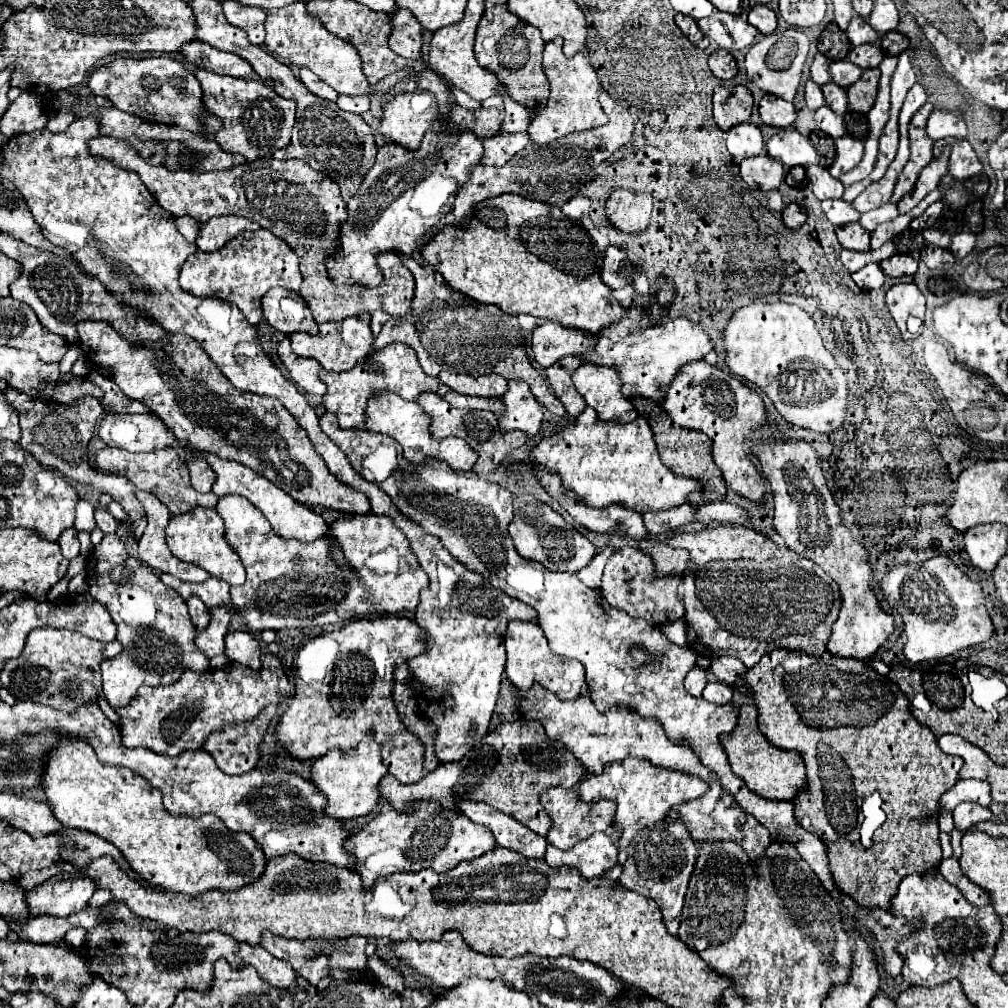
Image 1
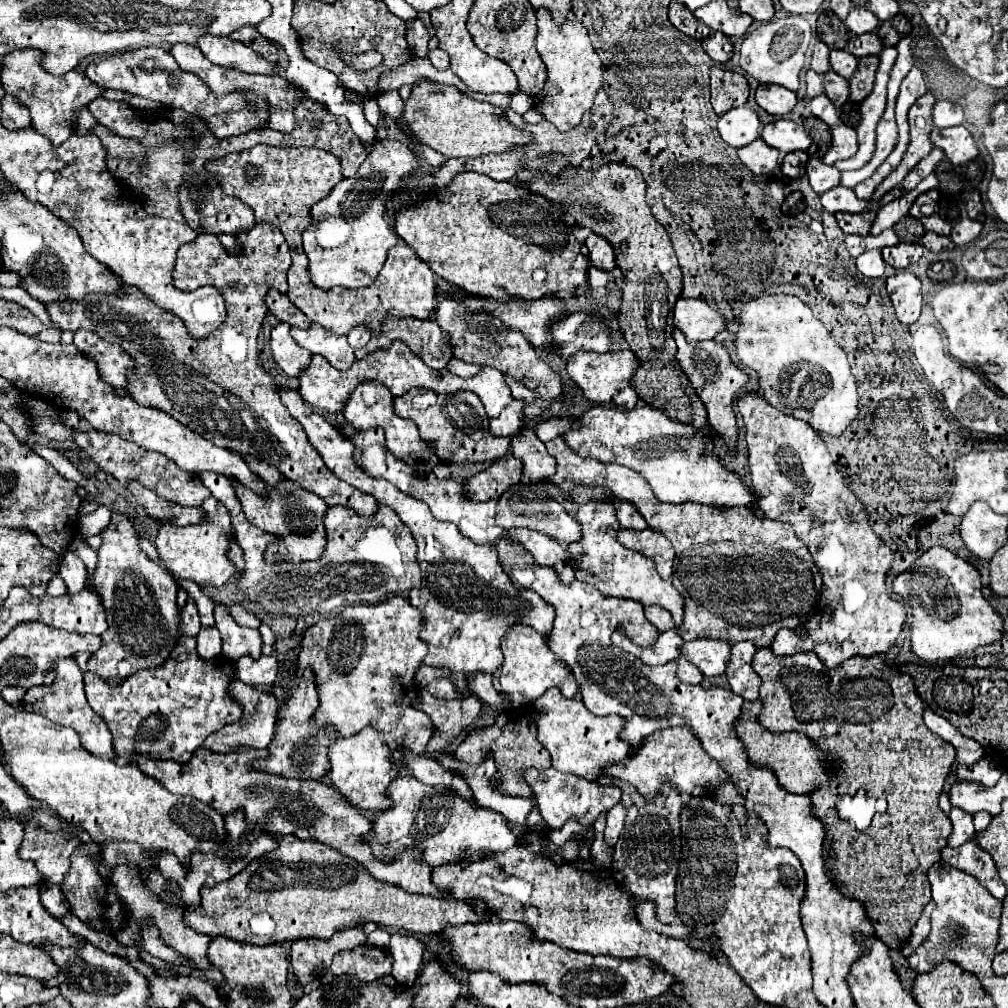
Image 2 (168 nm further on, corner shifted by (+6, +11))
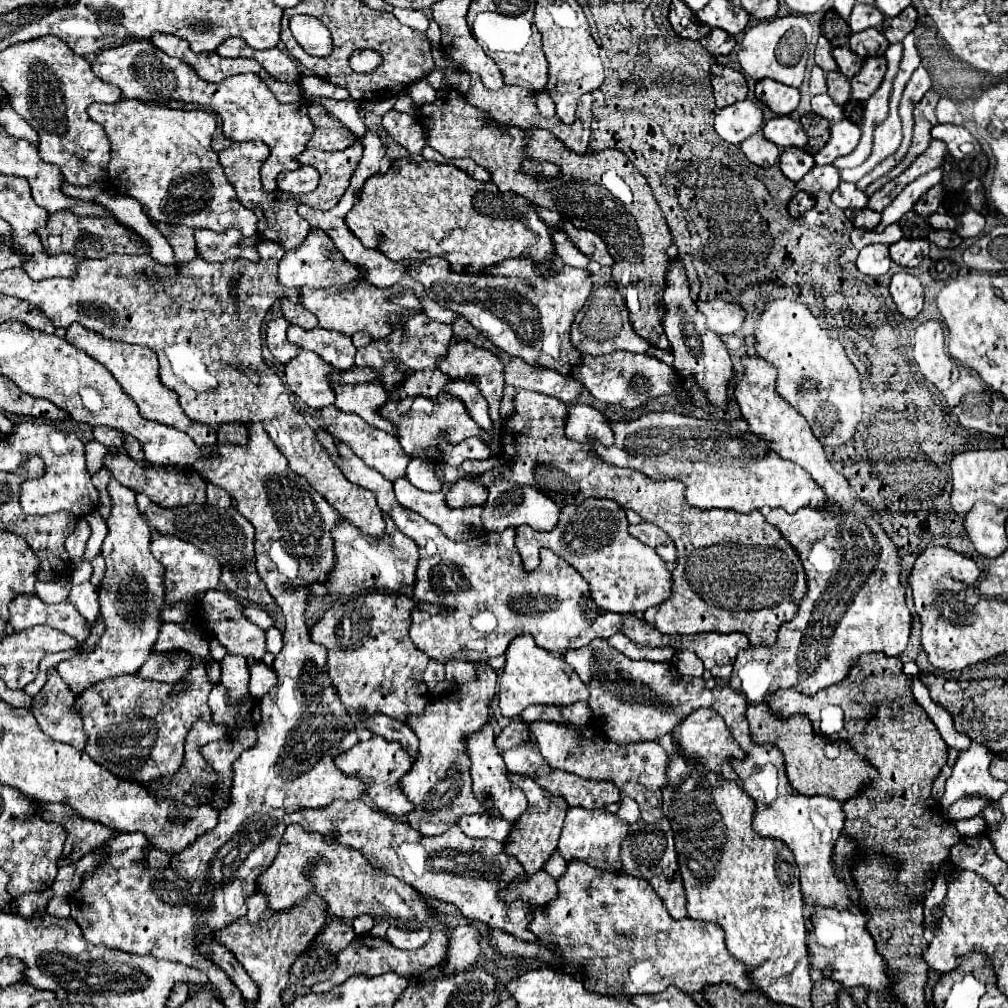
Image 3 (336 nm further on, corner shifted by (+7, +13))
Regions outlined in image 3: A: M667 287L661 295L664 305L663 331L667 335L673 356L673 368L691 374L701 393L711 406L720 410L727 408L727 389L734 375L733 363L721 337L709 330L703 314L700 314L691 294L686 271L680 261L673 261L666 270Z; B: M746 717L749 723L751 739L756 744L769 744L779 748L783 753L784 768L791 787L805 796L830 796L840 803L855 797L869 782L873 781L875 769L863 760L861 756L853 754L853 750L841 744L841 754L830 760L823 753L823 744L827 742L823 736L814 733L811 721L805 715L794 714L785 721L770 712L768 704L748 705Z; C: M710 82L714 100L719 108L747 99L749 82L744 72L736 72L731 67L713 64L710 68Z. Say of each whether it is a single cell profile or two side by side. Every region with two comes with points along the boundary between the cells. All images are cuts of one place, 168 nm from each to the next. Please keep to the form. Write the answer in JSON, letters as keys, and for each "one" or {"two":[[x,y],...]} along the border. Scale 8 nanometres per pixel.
{"A":"one","B":"one","C":"one"}

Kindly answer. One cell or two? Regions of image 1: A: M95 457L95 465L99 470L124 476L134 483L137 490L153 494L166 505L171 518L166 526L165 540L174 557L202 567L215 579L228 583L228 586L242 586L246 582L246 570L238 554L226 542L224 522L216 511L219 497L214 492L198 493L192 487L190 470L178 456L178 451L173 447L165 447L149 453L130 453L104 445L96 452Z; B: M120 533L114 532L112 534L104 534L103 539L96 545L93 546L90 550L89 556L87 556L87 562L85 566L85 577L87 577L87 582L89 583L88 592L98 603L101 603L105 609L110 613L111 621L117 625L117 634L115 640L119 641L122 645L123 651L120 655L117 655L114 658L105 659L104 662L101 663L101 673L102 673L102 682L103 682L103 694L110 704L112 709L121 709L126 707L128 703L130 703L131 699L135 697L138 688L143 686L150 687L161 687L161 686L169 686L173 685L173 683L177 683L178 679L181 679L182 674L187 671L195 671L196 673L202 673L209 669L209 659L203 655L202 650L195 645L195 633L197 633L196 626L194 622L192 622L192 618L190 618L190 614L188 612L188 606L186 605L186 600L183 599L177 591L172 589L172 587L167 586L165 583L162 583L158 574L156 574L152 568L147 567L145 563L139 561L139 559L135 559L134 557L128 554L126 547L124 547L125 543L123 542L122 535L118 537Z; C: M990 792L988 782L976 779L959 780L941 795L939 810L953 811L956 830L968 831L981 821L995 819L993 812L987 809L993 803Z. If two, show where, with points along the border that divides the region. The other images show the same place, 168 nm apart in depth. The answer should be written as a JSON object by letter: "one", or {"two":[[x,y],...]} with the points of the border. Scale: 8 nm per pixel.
{"A":{"two":[[215,508],[194,507],[181,514],[171,516]]},"B":"one","C":{"two":[[986,806],[962,801],[953,810]]}}

